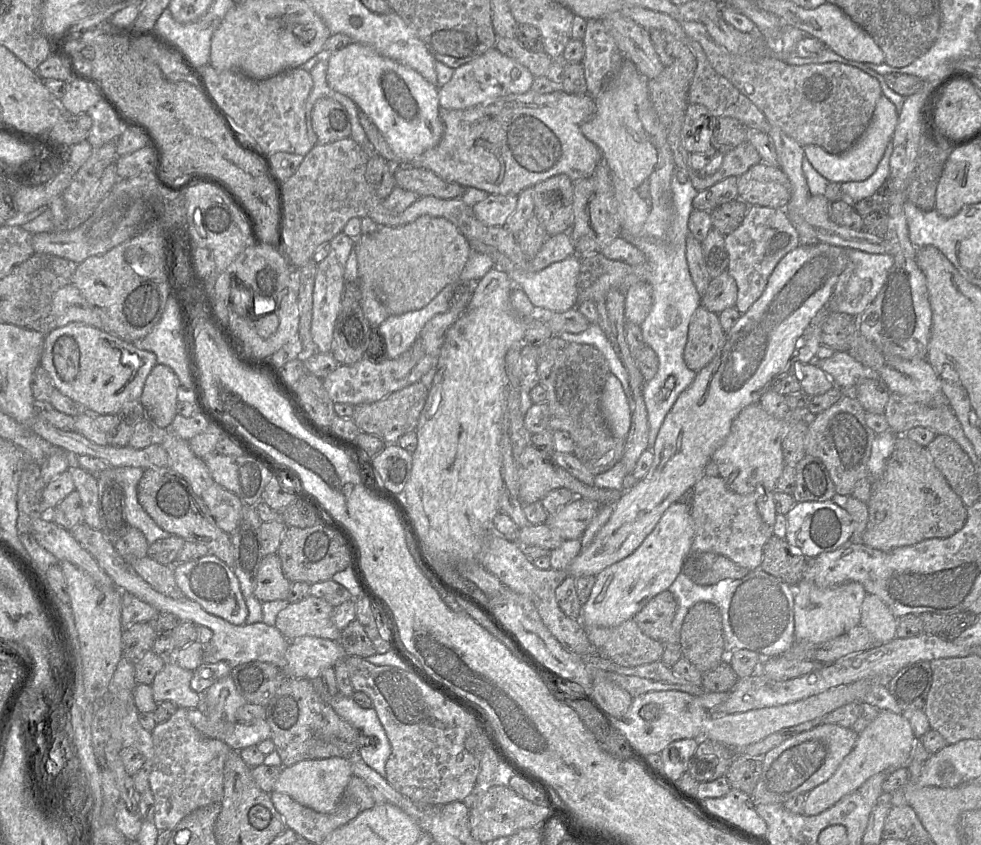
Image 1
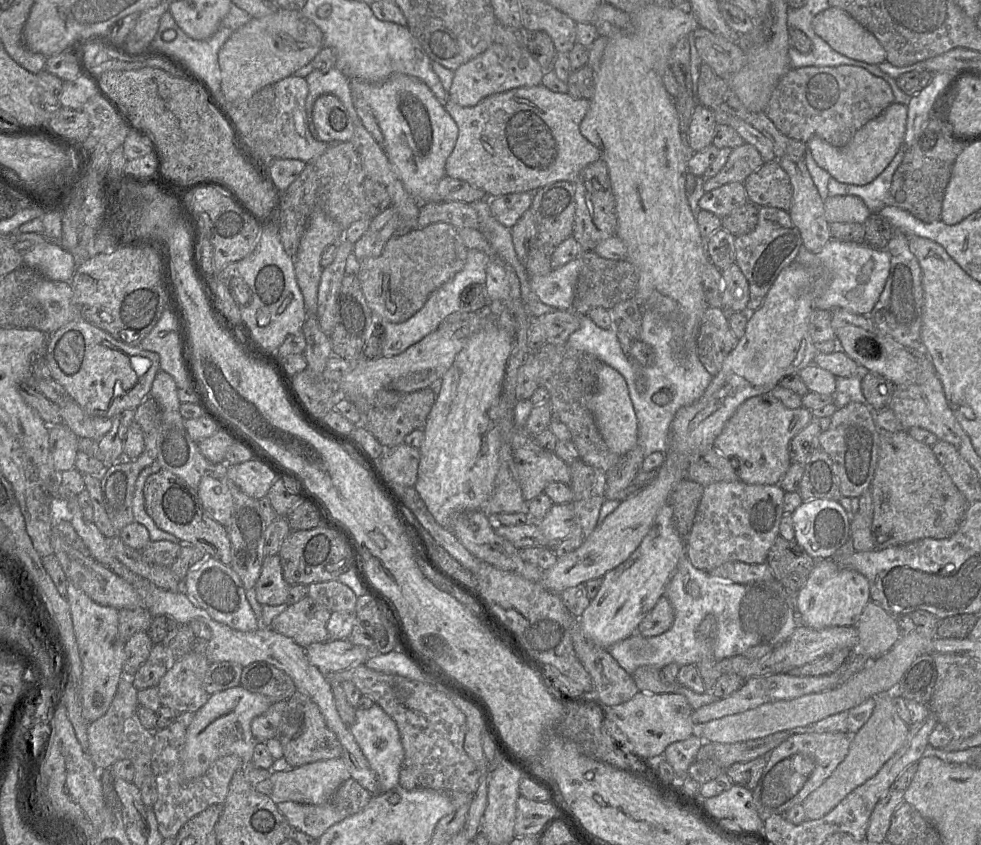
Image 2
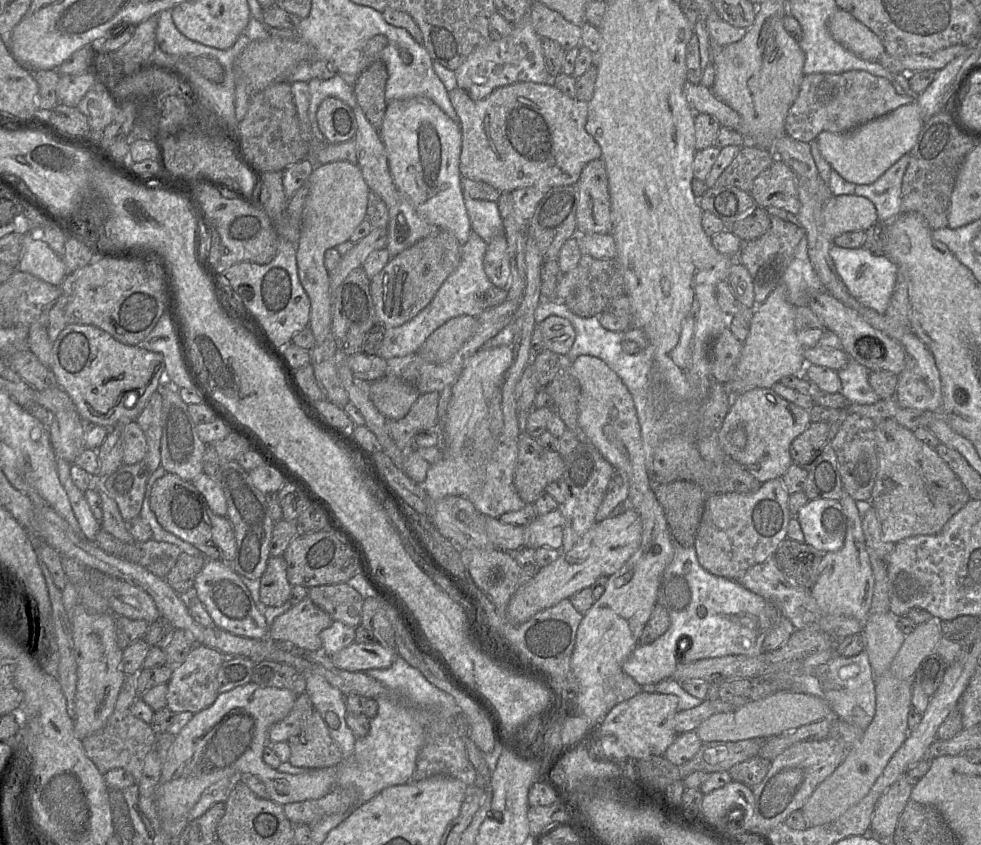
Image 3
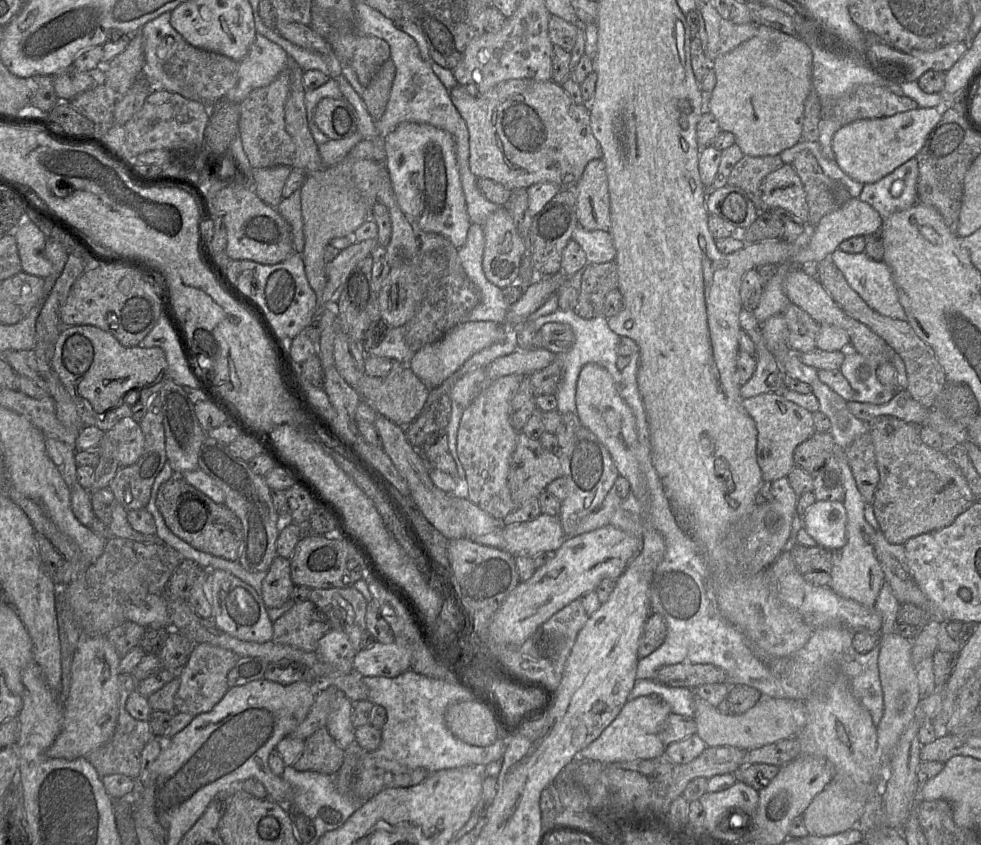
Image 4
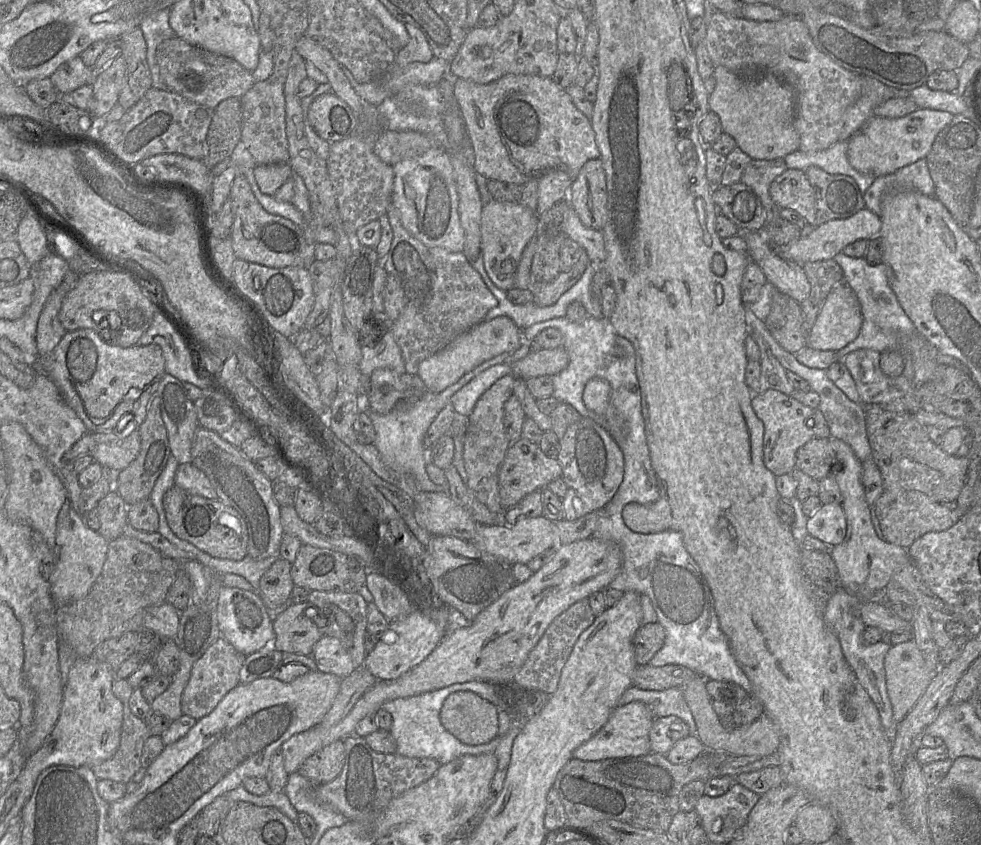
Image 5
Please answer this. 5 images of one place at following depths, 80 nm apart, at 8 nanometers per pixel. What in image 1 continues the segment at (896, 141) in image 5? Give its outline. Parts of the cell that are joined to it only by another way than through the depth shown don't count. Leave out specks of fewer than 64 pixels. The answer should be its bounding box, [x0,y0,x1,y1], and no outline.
[803,94,898,183]

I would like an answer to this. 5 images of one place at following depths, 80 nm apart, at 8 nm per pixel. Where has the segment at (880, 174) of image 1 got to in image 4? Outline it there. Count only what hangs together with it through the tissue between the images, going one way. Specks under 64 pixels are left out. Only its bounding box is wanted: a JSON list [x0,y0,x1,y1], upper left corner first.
[858,158,919,221]

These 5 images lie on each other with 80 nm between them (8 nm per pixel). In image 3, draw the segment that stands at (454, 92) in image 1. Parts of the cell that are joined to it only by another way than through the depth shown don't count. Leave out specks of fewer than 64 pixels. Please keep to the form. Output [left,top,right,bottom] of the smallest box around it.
[454,13,551,101]

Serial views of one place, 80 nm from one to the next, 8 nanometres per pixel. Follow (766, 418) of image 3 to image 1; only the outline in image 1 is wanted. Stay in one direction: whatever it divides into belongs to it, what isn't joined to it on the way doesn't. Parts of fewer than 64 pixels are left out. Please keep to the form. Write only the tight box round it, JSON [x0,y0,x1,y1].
[712,402,810,494]

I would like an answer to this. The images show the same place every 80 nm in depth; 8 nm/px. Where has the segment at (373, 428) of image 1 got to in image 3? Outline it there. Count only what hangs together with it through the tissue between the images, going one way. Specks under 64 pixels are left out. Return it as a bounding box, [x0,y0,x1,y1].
[387,392,439,449]

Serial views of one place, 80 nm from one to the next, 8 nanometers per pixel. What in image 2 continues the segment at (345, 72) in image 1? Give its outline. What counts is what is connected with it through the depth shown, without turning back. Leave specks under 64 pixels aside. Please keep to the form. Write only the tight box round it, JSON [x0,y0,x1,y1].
[368,74,458,203]

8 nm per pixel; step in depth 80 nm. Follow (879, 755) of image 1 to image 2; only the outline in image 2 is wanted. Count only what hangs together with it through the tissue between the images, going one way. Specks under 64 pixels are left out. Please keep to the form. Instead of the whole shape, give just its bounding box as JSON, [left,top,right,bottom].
[802,691,910,820]

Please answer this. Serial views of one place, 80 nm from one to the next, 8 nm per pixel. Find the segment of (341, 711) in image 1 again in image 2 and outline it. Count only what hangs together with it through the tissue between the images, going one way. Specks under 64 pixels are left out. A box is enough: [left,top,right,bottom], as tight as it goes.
[349,703,404,793]

